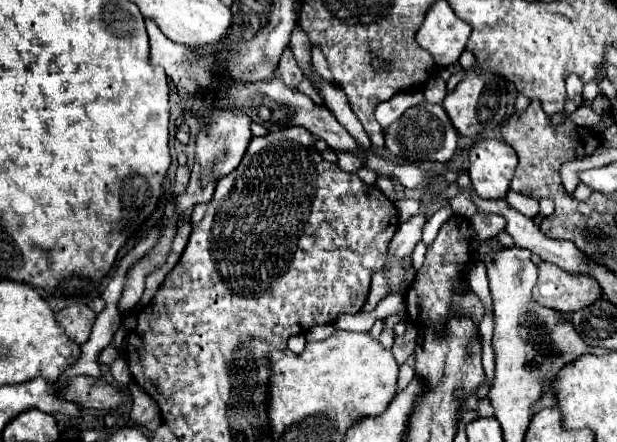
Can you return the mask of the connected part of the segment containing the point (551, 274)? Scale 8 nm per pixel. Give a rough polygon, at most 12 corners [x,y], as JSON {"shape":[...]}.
{"shape":[[545,260],[533,300],[573,314],[601,296],[587,274]]}

